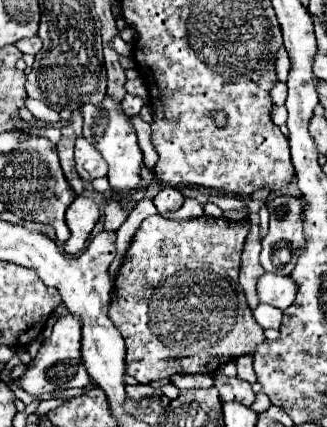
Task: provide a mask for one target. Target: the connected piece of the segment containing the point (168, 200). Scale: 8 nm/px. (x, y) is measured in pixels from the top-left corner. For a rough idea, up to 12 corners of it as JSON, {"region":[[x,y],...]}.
{"region":[[163,188],[155,196],[159,214],[181,208],[183,194],[177,188]]}

